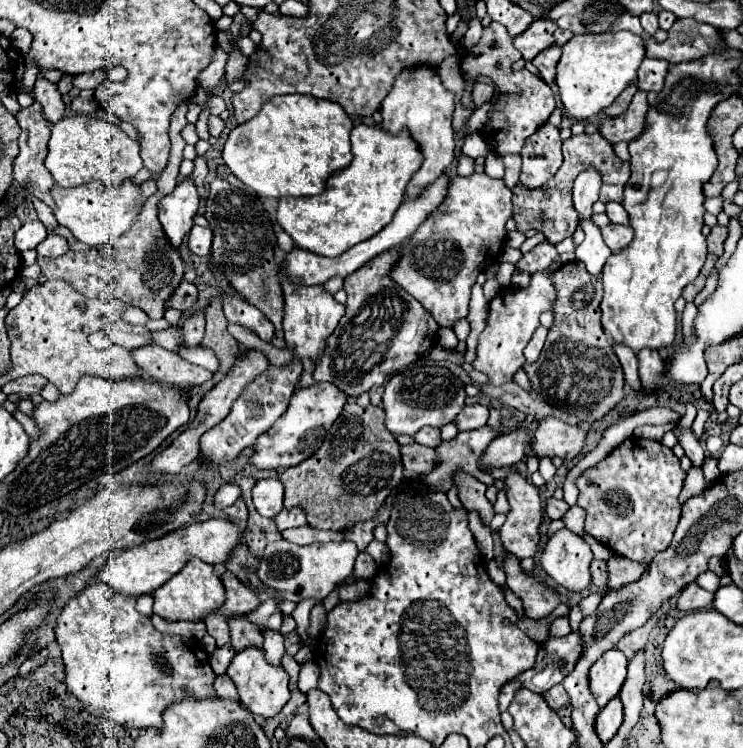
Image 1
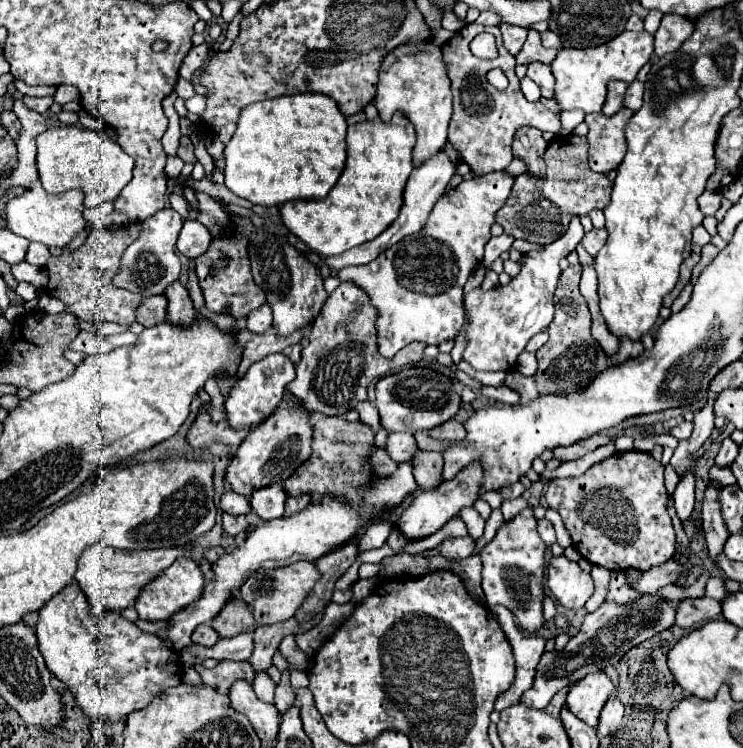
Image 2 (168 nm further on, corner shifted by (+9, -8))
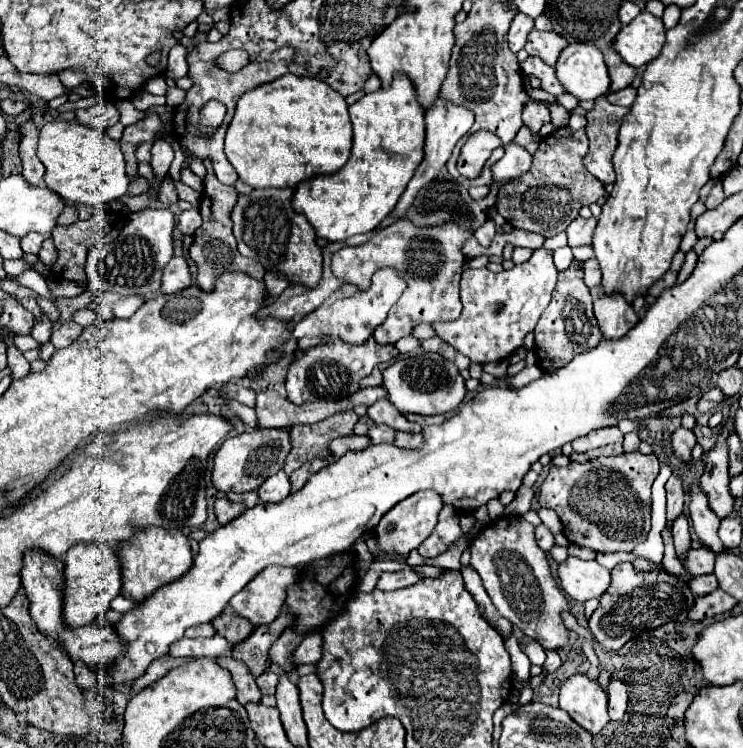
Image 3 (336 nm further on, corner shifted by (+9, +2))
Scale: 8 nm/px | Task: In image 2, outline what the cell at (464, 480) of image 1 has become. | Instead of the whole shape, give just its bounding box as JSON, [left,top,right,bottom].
[413,450,443,490]

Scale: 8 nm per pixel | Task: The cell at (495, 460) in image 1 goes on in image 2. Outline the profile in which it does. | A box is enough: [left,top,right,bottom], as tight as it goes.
[397,462,485,538]

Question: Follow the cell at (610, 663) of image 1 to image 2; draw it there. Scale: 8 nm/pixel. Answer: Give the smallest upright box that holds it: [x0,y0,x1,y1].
[567,672,615,728]

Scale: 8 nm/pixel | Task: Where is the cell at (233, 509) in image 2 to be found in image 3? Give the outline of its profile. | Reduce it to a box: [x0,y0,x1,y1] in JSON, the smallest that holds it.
[227,492,259,508]

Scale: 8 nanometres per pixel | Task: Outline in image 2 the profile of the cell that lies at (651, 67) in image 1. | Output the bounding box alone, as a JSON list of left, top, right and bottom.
[625,80,643,110]

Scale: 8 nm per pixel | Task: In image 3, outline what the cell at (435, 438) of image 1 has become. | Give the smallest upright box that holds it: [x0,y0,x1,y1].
[367,424,395,444]

